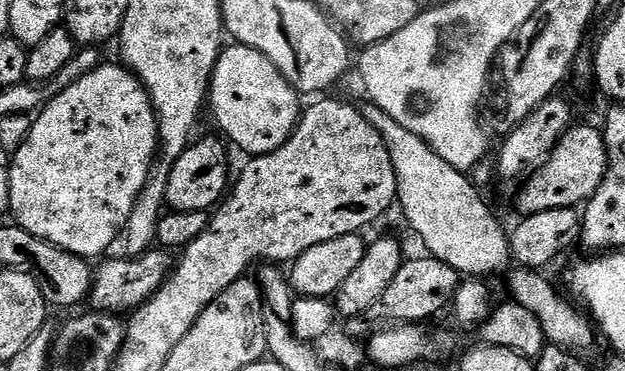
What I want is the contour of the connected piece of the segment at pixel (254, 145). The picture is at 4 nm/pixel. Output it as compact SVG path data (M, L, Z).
M228 45L220 52L216 67L212 70L210 111L211 107L217 125L225 131L223 134L229 140L232 138L245 151L245 156L255 157L278 150L292 136L302 114L302 99L287 77L258 49Z

